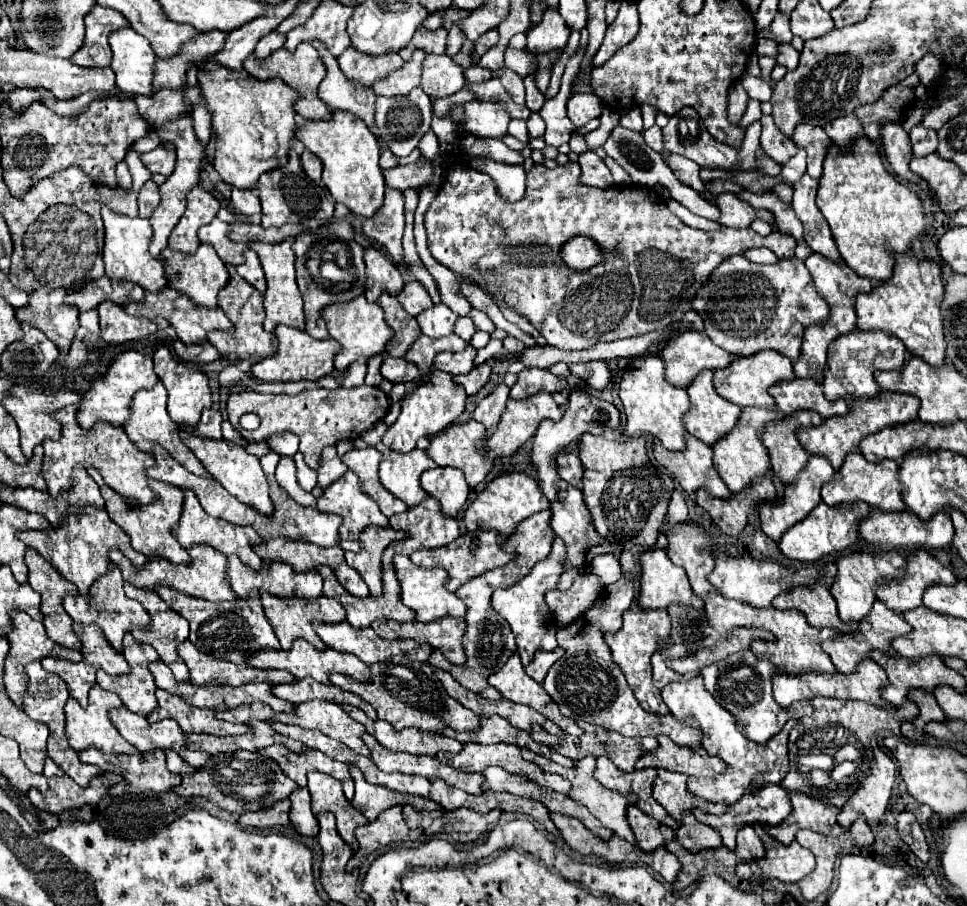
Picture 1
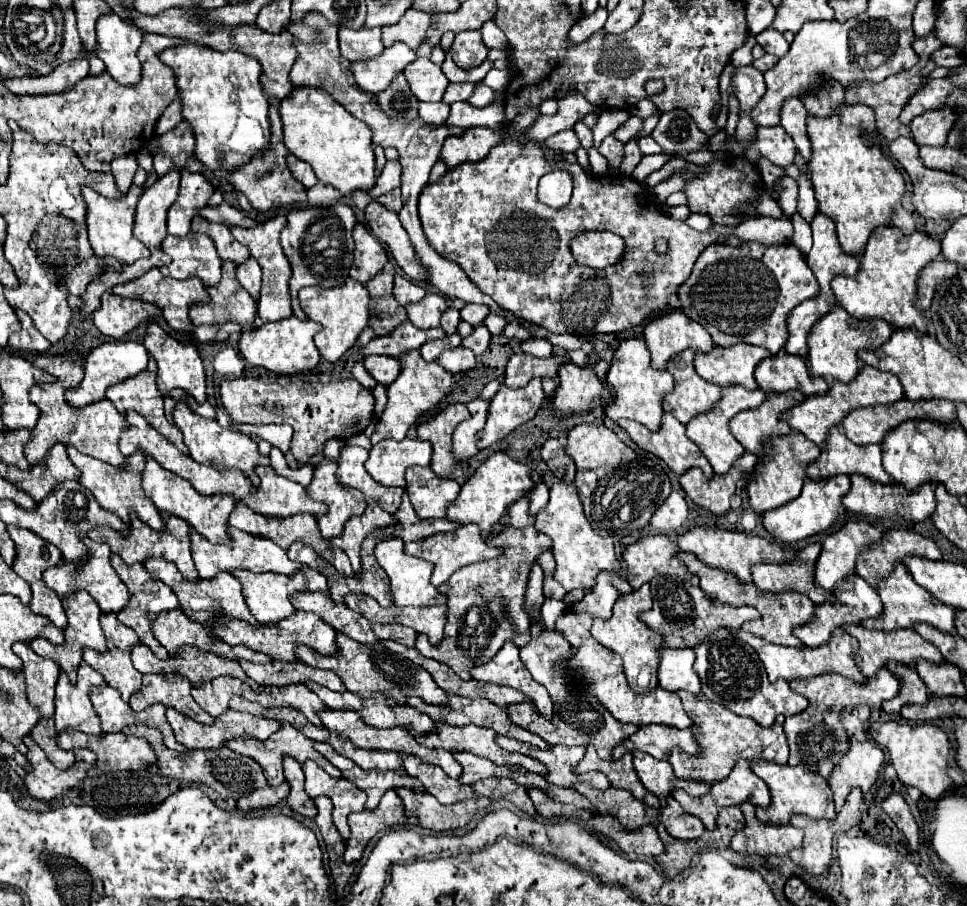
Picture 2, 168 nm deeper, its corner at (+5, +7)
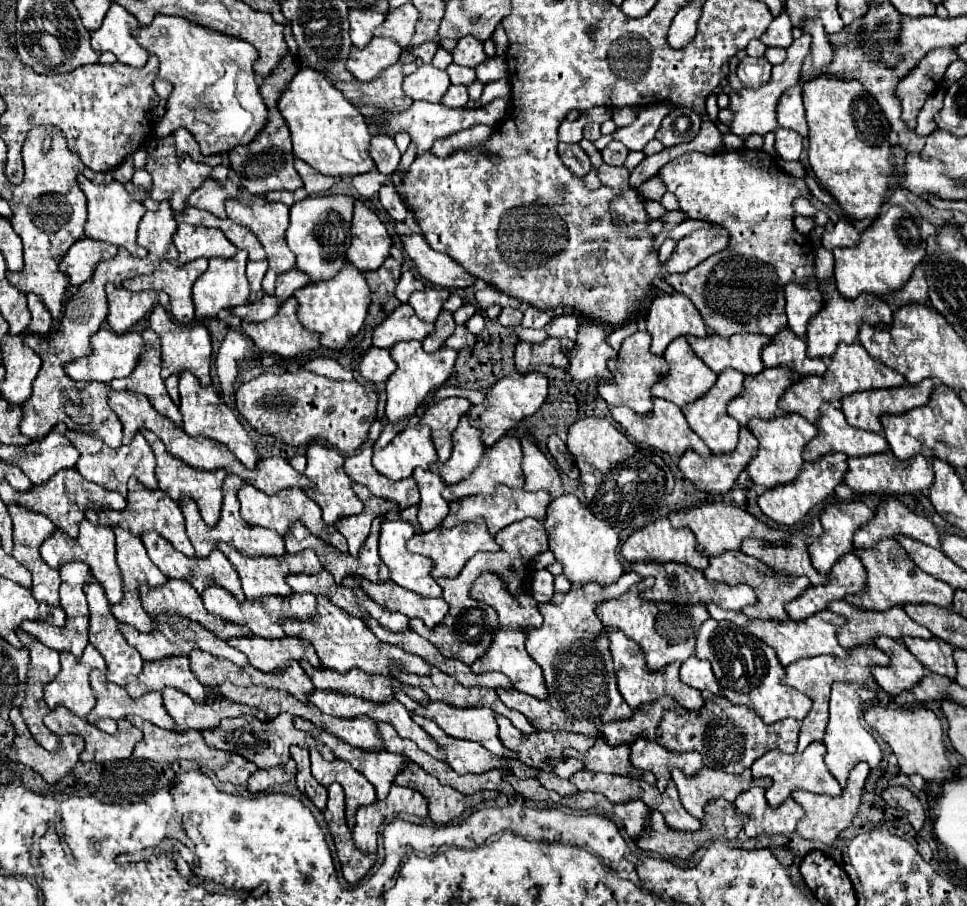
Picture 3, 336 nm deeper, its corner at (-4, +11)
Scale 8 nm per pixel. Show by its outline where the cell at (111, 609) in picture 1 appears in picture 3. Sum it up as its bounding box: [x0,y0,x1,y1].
[40,521,124,605]

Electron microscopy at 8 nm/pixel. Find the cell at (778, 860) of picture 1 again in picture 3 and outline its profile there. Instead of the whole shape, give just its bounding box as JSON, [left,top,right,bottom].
[734,787,804,835]

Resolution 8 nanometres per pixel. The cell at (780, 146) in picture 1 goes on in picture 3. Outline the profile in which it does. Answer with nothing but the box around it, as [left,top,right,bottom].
[776,129,802,161]

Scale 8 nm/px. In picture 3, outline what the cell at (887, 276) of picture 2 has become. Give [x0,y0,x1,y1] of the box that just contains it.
[834,207,936,299]

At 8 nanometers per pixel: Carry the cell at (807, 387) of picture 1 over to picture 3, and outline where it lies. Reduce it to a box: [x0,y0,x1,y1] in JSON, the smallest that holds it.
[762,329,826,375]

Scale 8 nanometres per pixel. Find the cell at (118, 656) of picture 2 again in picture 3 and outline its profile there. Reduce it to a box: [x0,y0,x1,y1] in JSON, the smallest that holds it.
[84,577,144,687]

